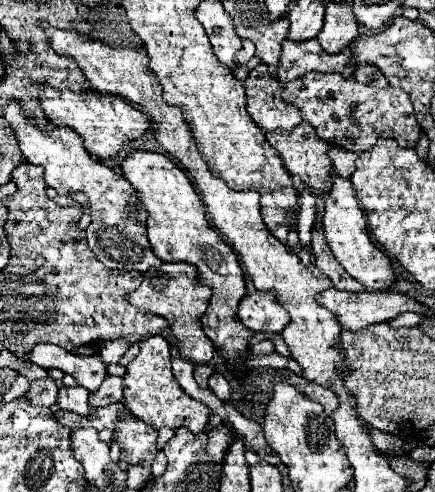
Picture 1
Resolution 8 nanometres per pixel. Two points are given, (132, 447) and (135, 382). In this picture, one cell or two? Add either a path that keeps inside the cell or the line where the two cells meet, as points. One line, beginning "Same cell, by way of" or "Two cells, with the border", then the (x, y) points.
Two cells, with the border (127, 410), (128, 413), (135, 415), (139, 420), (157, 430)

